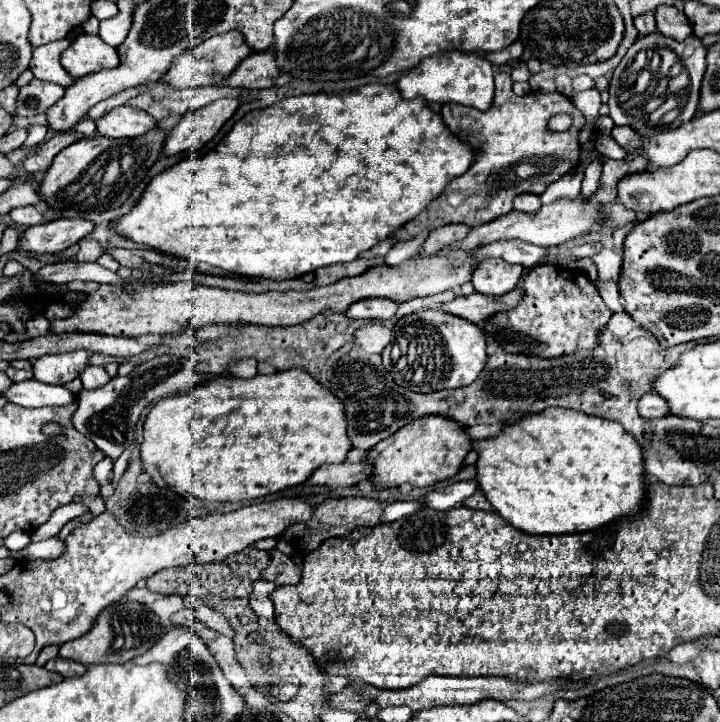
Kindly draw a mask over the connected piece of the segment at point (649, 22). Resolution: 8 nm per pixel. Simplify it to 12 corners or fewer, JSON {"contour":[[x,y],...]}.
{"contour":[[654,12],[638,16],[634,26],[642,36],[656,32]]}

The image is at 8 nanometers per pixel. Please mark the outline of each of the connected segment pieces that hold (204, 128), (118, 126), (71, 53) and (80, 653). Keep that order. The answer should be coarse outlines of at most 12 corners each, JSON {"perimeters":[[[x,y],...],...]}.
{"perimeters":[[[238,98],[188,112],[164,154],[202,148],[236,112]],[[118,106],[96,120],[98,134],[136,138],[156,120],[134,106]],[[80,34],[62,52],[74,78],[116,68],[116,48]],[[138,602],[102,610],[92,630],[60,646],[80,664],[122,664],[164,626]]]}

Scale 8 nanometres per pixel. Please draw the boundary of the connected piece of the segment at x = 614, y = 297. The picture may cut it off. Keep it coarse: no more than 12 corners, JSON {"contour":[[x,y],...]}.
{"contour":[[596,280],[604,304],[612,312],[622,312],[618,284]]}

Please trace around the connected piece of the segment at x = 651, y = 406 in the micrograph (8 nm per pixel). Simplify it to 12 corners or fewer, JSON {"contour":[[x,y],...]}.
{"contour":[[654,392],[638,402],[638,414],[642,418],[668,416],[664,398]]}

